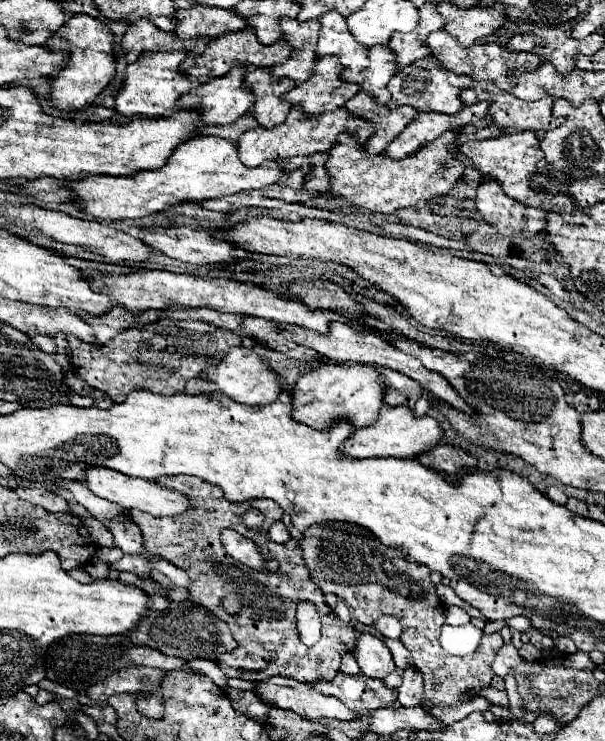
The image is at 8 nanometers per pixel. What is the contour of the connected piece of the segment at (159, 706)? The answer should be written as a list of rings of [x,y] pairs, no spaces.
[[[131,666],[121,668],[109,676],[109,684],[113,692],[129,692],[137,696],[137,710],[153,720],[161,720],[163,712],[163,692],[159,684],[163,682],[167,672],[147,666]]]

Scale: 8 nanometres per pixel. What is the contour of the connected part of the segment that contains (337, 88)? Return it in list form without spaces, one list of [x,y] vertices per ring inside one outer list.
[[[319,58],[313,76],[307,82],[295,86],[283,98],[293,106],[301,104],[305,116],[319,116],[323,112],[337,110],[359,92],[359,86],[341,82],[337,78],[339,72],[341,66],[337,66],[337,58]]]

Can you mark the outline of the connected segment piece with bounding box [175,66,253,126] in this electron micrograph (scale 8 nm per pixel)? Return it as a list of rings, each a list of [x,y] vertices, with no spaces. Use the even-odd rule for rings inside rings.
[[[233,66],[233,70],[221,78],[201,84],[195,94],[189,92],[177,100],[179,110],[195,110],[201,122],[207,126],[231,124],[253,108],[253,98],[245,94],[241,78],[245,78],[247,68]]]

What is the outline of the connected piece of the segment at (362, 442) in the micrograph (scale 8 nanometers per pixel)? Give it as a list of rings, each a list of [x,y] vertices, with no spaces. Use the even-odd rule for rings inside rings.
[[[383,406],[379,412],[379,418],[373,424],[355,430],[341,444],[339,452],[349,458],[385,458],[385,456],[415,458],[415,456],[423,454],[425,450],[437,446],[441,442],[441,436],[443,436],[443,428],[435,418],[431,418],[431,416],[415,418],[413,412],[405,406],[399,406],[399,408]]]

